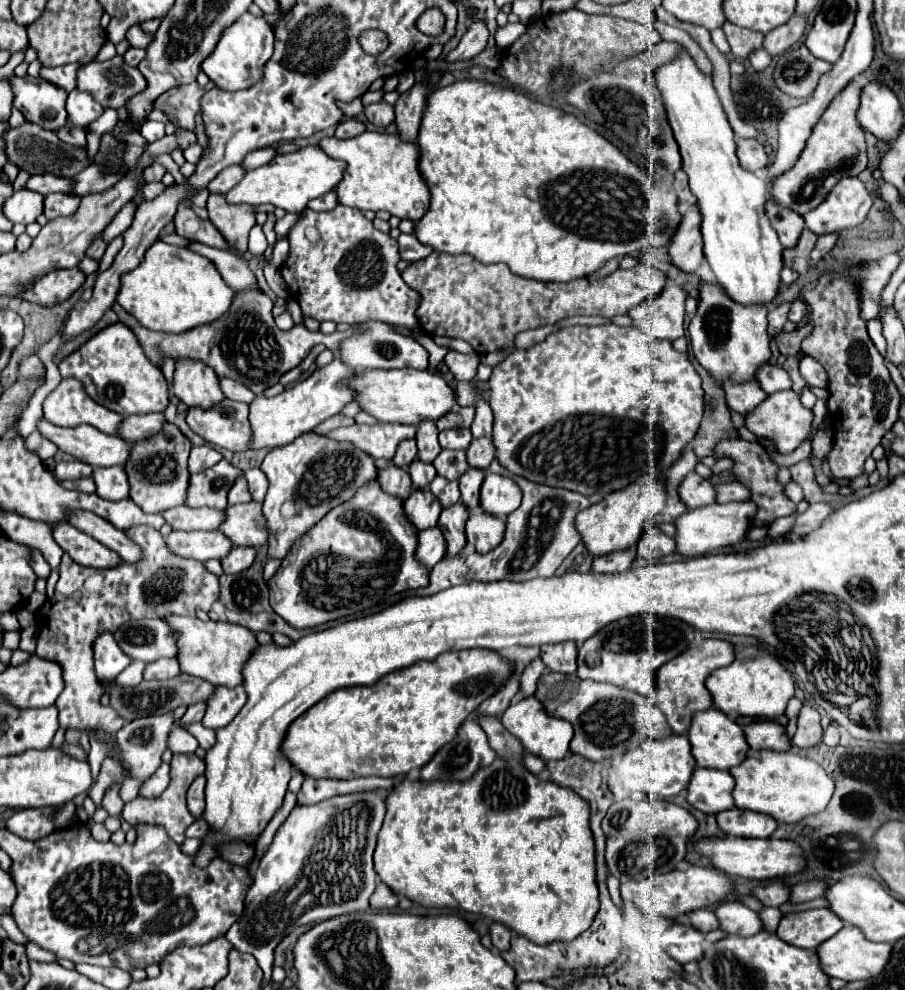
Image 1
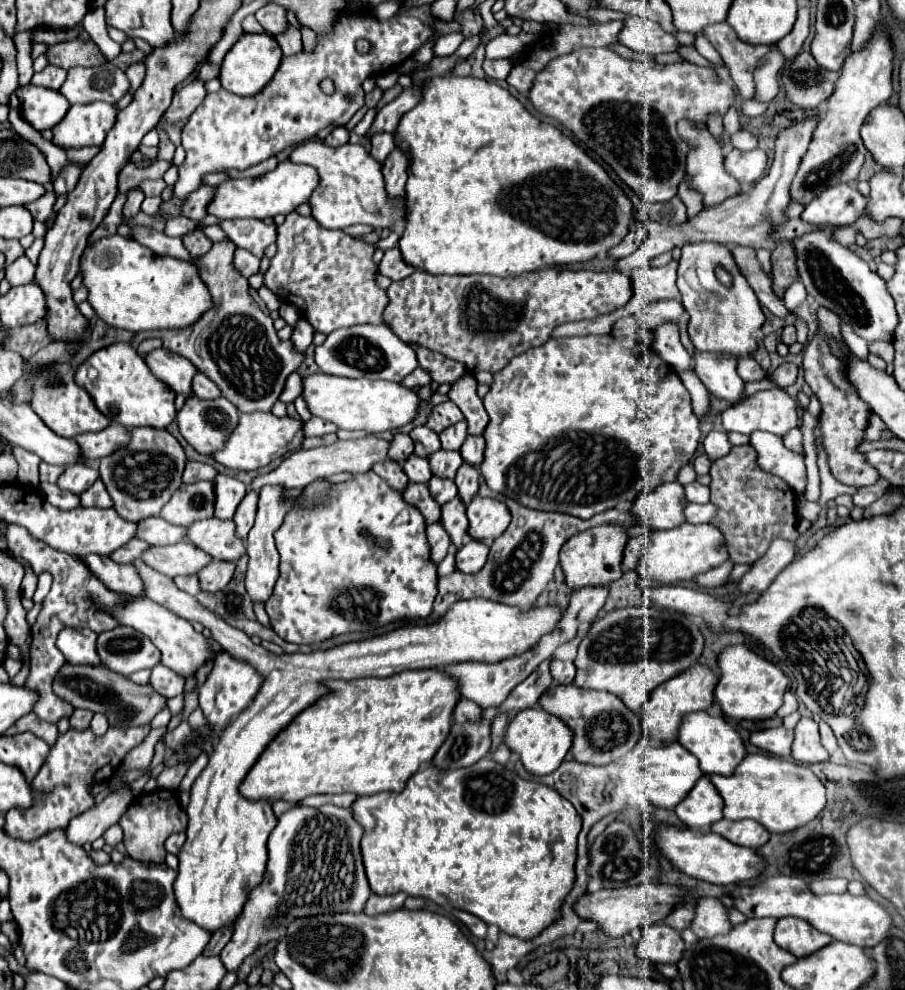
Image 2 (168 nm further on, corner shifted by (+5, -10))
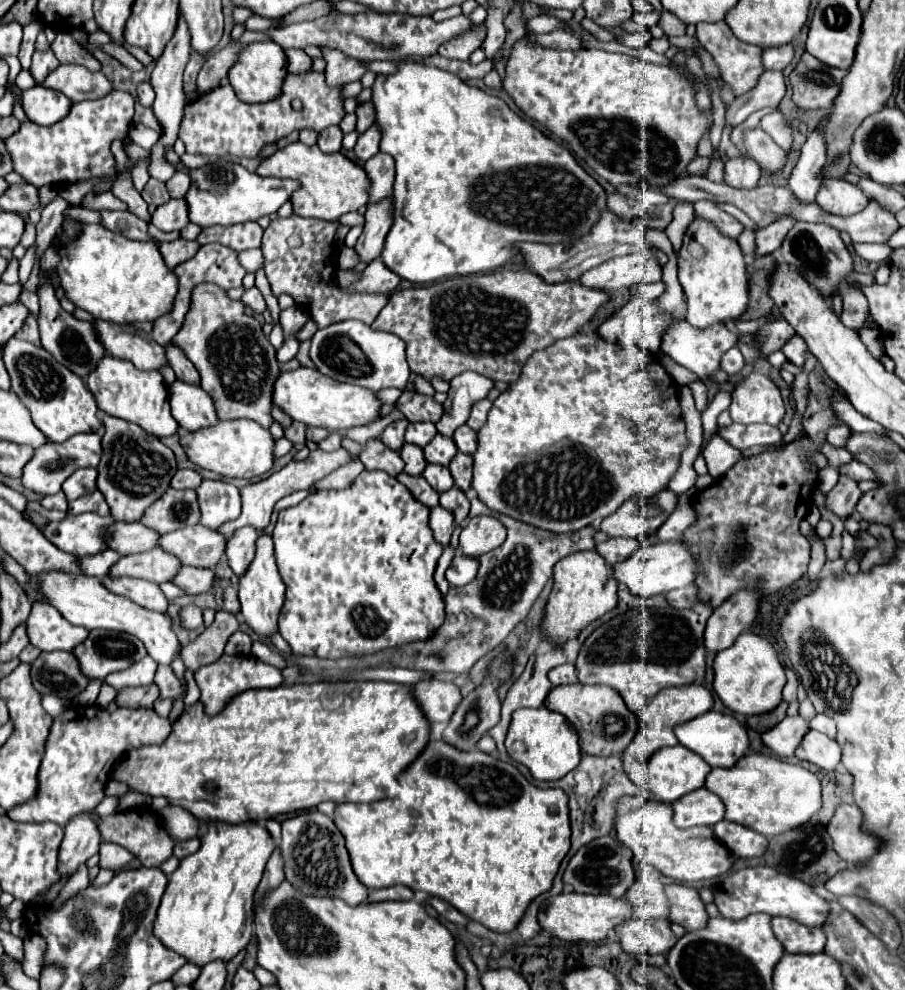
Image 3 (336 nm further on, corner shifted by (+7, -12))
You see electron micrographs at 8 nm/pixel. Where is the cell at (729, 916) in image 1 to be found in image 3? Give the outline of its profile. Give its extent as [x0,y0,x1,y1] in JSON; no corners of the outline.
[664,883,708,931]

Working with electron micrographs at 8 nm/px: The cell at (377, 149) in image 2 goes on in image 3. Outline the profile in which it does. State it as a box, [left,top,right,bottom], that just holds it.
[364,153,394,205]

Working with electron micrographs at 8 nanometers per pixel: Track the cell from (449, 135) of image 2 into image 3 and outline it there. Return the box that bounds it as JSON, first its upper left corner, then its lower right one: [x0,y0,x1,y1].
[372,61,606,283]

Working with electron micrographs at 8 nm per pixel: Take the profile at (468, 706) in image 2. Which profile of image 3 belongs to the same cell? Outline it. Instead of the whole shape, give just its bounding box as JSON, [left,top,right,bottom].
[412,677,462,723]

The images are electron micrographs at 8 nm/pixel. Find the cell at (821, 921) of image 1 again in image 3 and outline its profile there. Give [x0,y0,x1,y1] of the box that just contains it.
[772,917,826,953]

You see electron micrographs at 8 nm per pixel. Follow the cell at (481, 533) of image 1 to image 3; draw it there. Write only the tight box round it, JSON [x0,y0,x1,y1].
[446,553,478,587]

